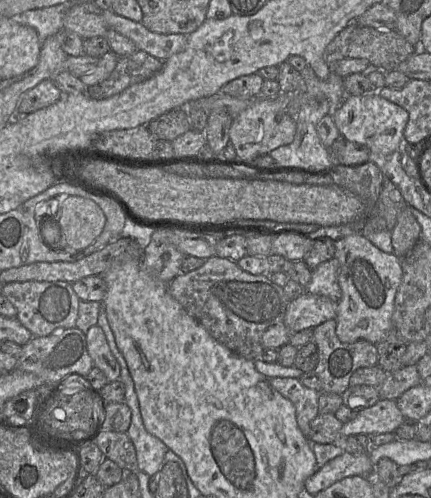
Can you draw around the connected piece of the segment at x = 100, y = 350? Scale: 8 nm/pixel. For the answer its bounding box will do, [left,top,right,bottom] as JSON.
[85,325,120,382]

